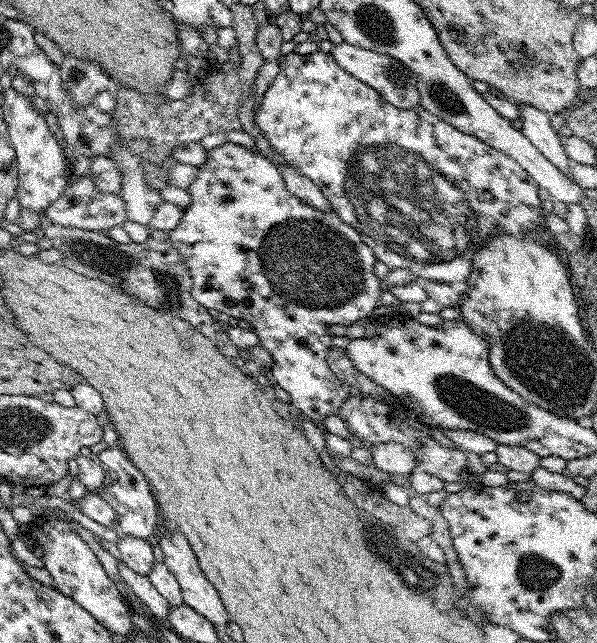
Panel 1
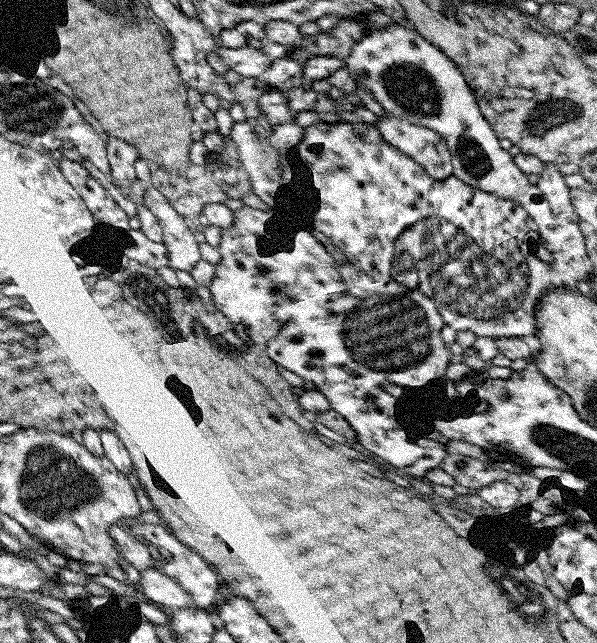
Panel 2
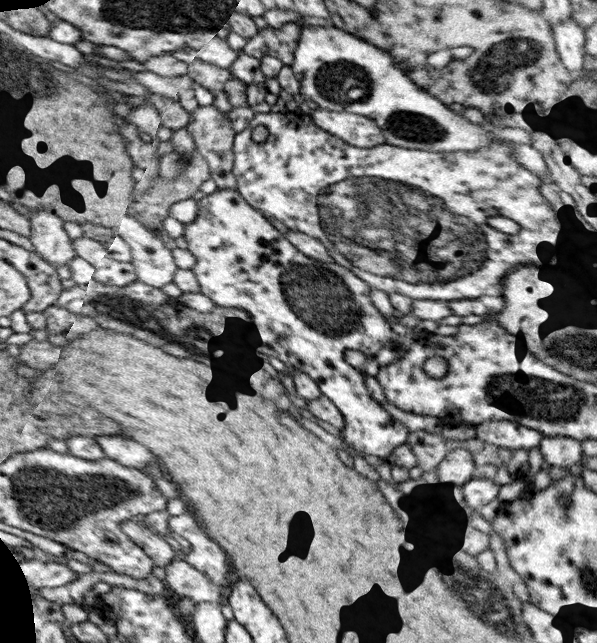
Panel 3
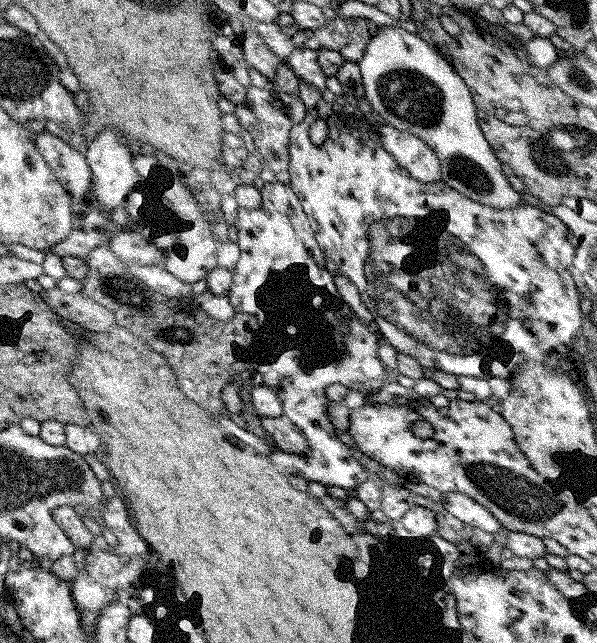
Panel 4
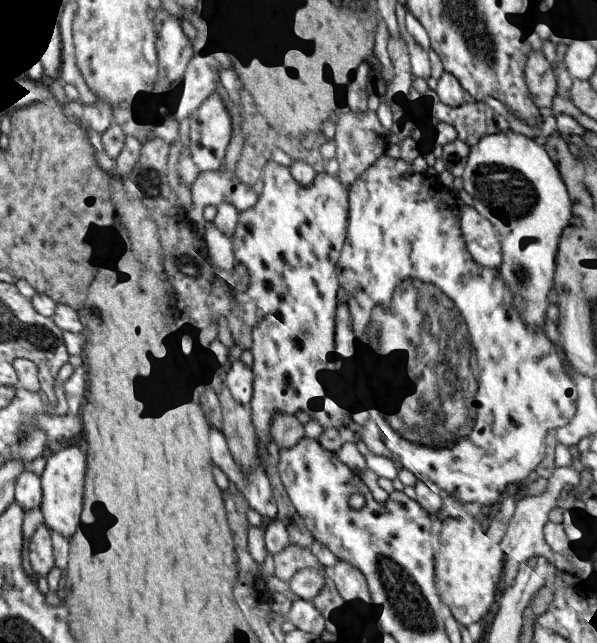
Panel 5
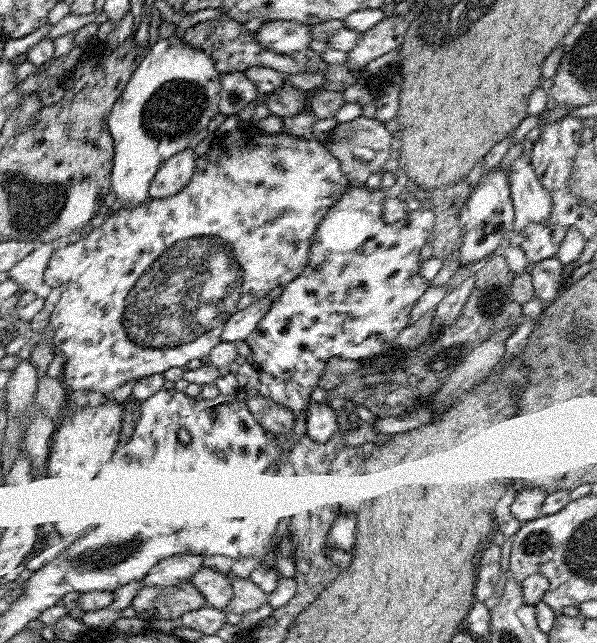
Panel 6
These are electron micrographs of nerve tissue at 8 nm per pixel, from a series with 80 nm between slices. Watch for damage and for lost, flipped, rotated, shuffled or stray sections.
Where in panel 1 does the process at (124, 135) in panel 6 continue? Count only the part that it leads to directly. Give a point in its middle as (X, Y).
(367, 9)

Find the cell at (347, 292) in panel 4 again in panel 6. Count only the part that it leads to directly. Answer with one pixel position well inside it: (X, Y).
(238, 326)

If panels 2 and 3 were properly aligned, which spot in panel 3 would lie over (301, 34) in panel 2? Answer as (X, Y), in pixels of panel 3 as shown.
(256, 28)

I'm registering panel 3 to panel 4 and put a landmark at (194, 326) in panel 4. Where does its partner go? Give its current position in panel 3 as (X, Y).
(197, 325)

